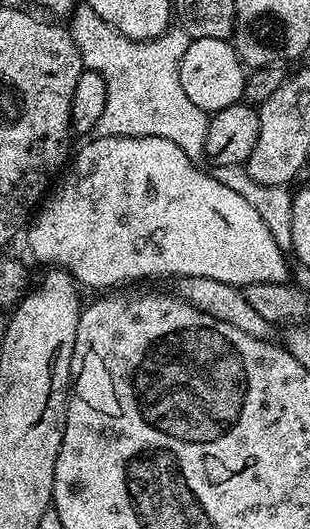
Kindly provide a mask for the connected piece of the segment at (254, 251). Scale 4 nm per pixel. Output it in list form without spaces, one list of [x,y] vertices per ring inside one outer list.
[[[94,136],[90,140],[91,142],[87,146],[79,148],[78,155],[76,155],[76,150],[72,158],[72,165],[65,171],[65,174],[67,173],[66,179],[62,183],[59,181],[53,187],[52,193],[41,203],[40,209],[33,215],[32,221],[29,223],[25,238],[27,237],[26,242],[30,245],[30,250],[34,253],[36,261],[47,262],[45,265],[50,268],[67,270],[75,282],[83,287],[91,286],[92,289],[98,290],[94,292],[106,292],[111,288],[121,287],[118,286],[121,282],[138,282],[141,278],[162,278],[165,274],[174,274],[173,276],[178,278],[208,276],[208,280],[220,280],[224,284],[232,284],[239,288],[261,282],[285,283],[290,278],[288,277],[290,270],[286,267],[287,251],[276,244],[272,232],[268,232],[268,224],[264,224],[264,220],[261,219],[260,212],[256,212],[256,208],[252,208],[252,204],[248,204],[248,200],[244,200],[244,196],[240,196],[240,192],[232,192],[232,188],[228,188],[228,184],[221,182],[217,176],[210,175],[209,178],[204,171],[197,170],[194,167],[197,166],[195,159],[189,158],[183,150],[176,148],[176,144],[172,144],[172,140],[164,140],[160,136],[144,136],[143,138],[125,138],[124,136],[99,138]]]

